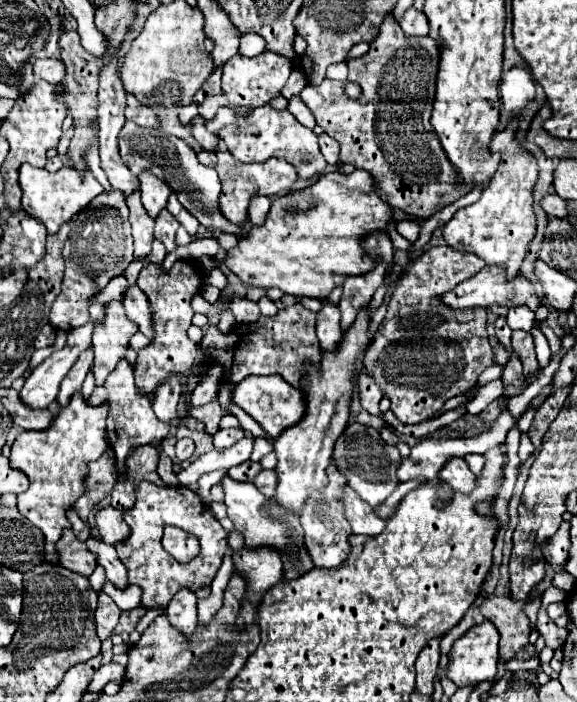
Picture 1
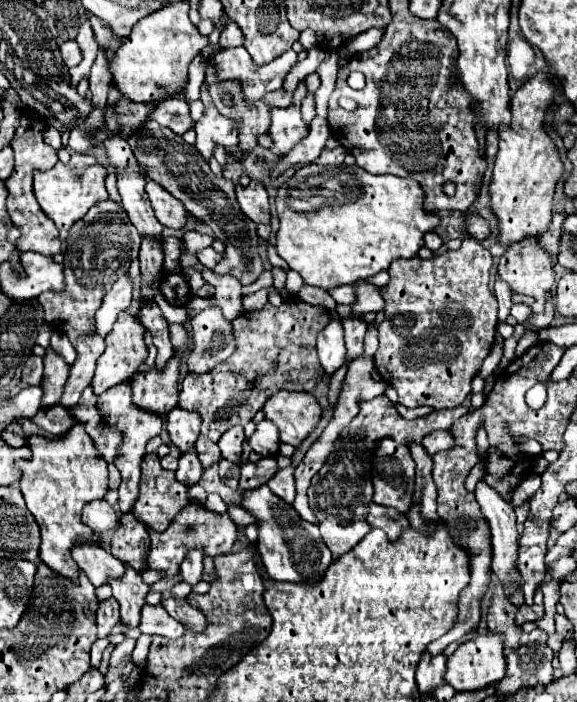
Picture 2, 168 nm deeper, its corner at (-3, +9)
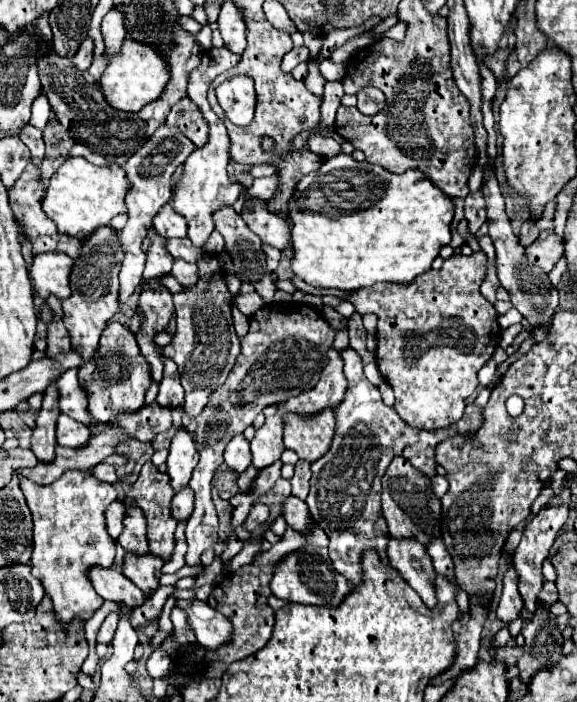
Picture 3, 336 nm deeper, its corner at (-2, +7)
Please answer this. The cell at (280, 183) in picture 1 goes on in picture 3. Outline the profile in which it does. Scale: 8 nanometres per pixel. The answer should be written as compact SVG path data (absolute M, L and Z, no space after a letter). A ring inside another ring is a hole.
M255 202L253 206L255 208L251 210L243 208L241 218L245 224L263 240L263 244L287 250L291 246L291 226L283 218L277 218L277 214L271 214L265 202Z

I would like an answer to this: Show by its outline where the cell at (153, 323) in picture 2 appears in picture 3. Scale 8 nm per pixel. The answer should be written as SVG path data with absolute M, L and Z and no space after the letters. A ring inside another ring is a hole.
M165 358L165 372L163 372L163 380L159 386L157 402L159 402L159 406L165 406L165 408L179 408L179 406L183 406L183 400L185 400L185 394L183 394L181 382L179 382L177 366L175 366L175 362L169 362Z

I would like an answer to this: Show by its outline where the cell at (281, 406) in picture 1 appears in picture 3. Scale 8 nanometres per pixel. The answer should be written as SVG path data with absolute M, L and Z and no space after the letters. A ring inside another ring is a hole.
M323 410L321 414L301 418L297 414L287 416L287 426L283 430L285 448L297 452L301 460L315 462L331 446L335 434L335 412Z

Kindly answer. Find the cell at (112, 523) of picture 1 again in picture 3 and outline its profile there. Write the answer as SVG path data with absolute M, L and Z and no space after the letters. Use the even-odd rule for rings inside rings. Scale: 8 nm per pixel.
M127 554L125 564L123 564L123 574L143 592L151 590L151 594L159 588L159 578L161 578L161 568L163 560L155 558L153 554L145 556L135 556Z

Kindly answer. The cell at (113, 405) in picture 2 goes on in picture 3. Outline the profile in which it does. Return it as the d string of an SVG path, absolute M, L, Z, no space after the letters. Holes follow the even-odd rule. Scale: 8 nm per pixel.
M129 506L125 516L125 530L117 542L131 554L147 554L149 546L147 546L145 526L147 522L143 518L143 512L137 506Z

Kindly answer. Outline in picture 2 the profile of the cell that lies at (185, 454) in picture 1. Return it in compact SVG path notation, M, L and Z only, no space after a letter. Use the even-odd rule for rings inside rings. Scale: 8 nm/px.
M190 448L188 452L184 452L180 456L180 462L178 462L178 470L176 470L176 478L190 486L190 484L196 484L200 480L200 474L202 474L202 464L196 456L196 450Z

